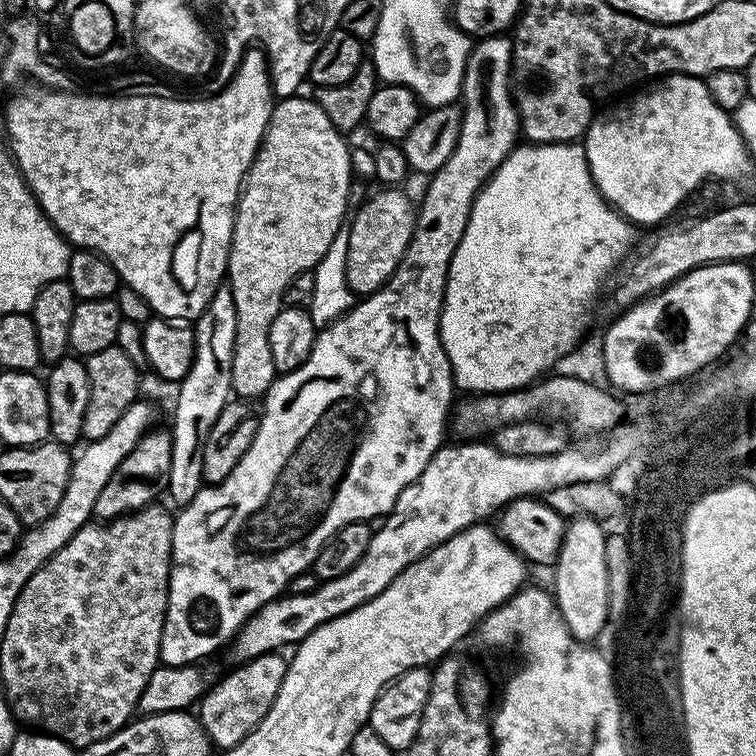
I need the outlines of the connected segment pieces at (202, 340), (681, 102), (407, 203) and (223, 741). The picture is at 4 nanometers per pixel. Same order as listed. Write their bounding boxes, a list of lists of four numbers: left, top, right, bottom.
[[166,286,236,506],[582,74,754,226],[344,186,416,297],[198,654,286,750]]

